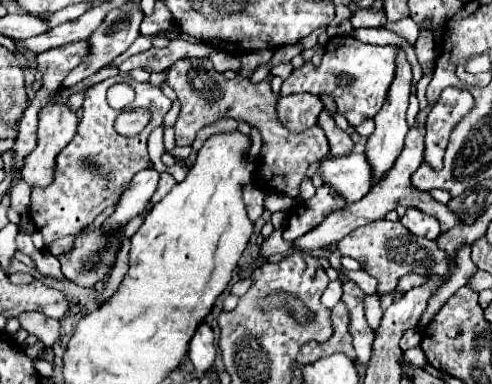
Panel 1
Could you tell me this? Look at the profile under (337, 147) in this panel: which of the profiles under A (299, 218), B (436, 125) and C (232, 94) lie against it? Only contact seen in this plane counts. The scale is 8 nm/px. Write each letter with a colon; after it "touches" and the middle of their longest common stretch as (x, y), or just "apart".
A: apart
B: apart
C: touches (326, 137)

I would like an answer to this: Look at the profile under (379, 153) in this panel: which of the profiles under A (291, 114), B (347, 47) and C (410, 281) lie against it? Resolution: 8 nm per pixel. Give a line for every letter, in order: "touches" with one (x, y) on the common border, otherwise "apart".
A: apart
B: touches (390, 85)
C: apart

